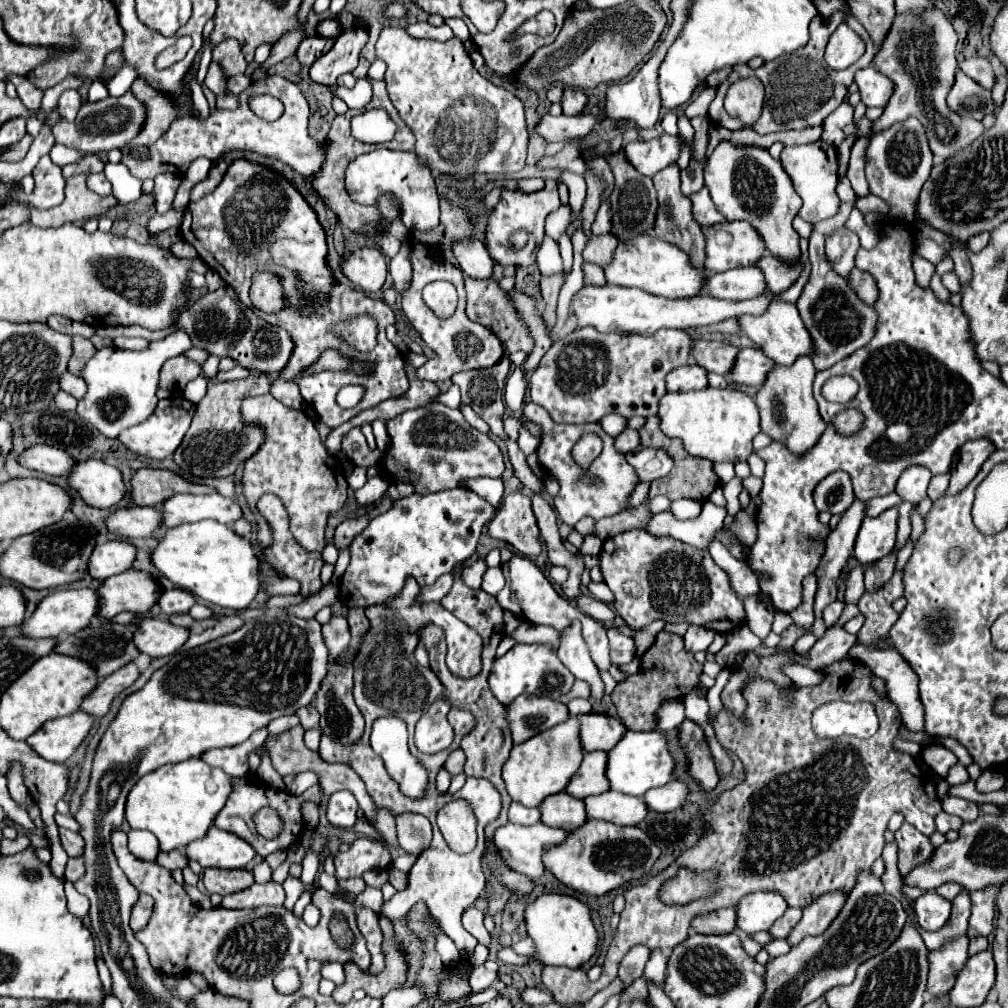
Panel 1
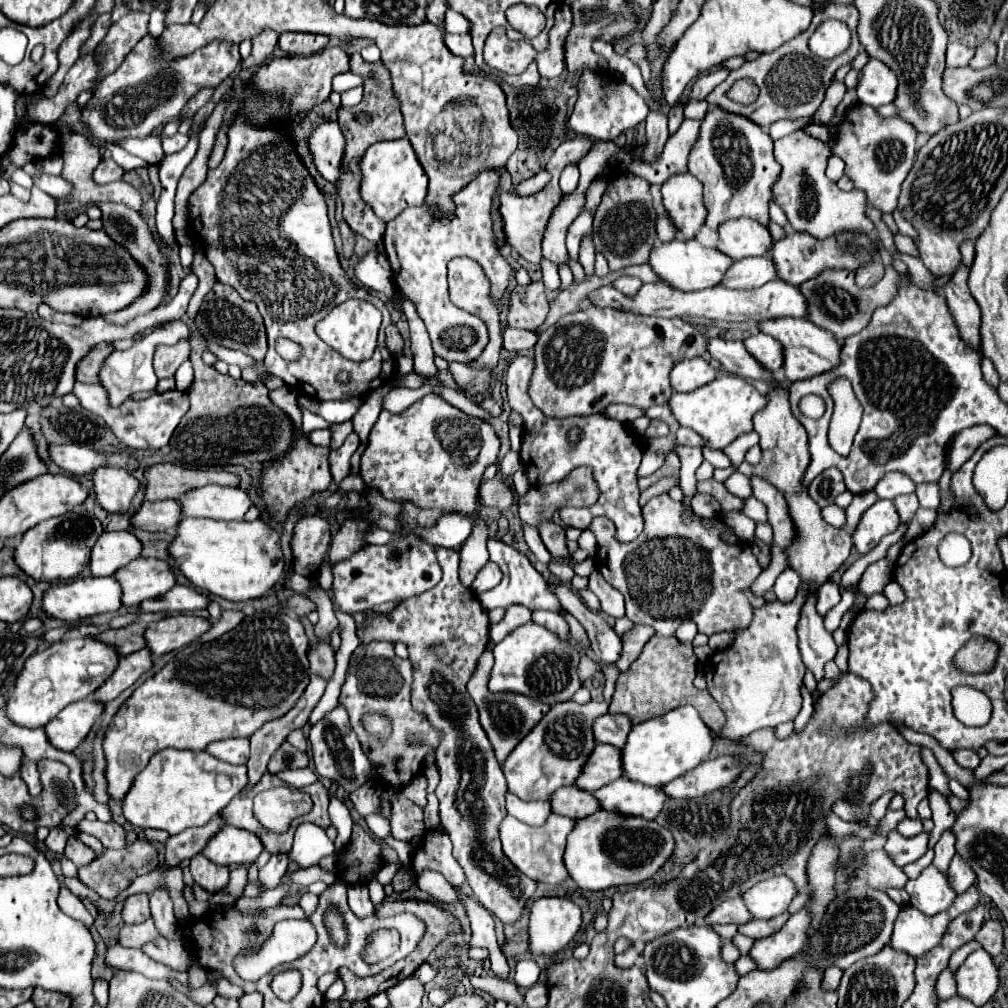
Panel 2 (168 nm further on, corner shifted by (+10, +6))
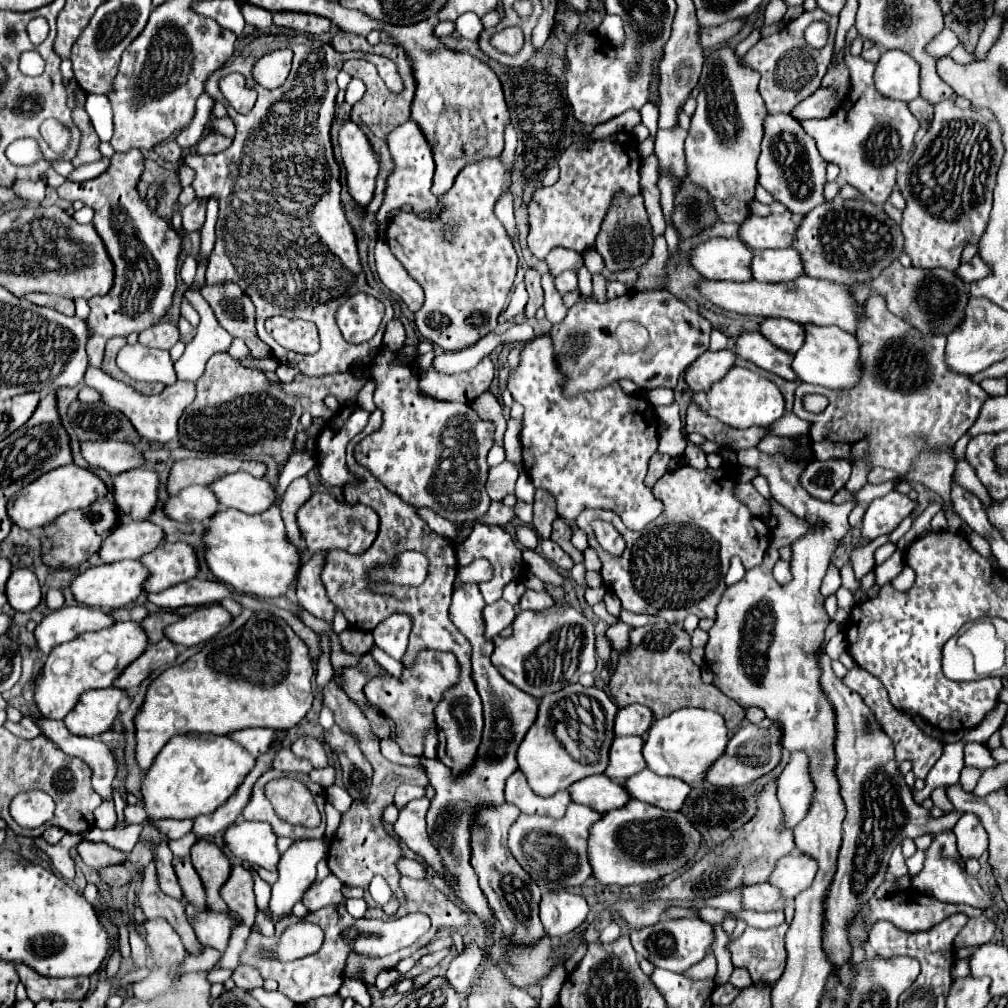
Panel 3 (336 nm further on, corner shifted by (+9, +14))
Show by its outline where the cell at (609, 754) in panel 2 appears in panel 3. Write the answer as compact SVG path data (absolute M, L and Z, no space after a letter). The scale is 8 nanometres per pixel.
M623 736L615 738L609 752L609 766L605 776L615 782L623 782L629 776L645 770L645 760L641 754L643 738L639 736Z

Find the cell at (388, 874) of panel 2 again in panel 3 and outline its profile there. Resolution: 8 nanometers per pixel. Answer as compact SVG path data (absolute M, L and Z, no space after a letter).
M403 857L401 860L398 860L396 866L403 876L425 878L425 868L419 862L415 862L415 860L407 860L407 858Z

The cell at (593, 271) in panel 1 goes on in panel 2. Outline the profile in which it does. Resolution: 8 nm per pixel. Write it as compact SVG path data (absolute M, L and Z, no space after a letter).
M624 276L624 278L618 278L616 282L614 282L614 286L624 294L624 296L634 296L638 290L640 290L640 286L642 286L642 282L638 280L638 278L630 278L630 276Z

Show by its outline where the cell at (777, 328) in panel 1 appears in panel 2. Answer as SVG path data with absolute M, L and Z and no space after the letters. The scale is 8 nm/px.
M794 318L766 320L766 324L760 324L760 330L770 336L776 336L776 340L782 342L784 352L786 352L786 360L784 360L786 382L798 382L798 380L812 378L828 370L834 370L840 364L840 348L842 348L840 342L834 338L832 332L818 328L810 320L794 320Z

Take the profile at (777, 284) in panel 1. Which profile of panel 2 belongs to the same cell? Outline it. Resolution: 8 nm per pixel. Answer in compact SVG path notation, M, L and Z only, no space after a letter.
M794 232L794 234L778 240L772 246L770 256L778 268L778 278L786 280L788 284L800 286L802 282L816 278L818 274L822 274L826 270L856 272L860 266L874 260L874 256L878 254L878 250L876 250L878 244L880 244L880 238L874 234L866 234L866 232L836 232L834 236L828 236L824 240L818 240L818 238L810 236L808 232Z

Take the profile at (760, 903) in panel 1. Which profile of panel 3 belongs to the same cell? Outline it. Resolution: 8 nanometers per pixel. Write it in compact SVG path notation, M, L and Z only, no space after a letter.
M787 854L777 862L777 866L771 872L767 882L771 886L779 888L779 894L783 896L783 900L789 902L799 892L803 892L811 886L815 872L817 872L817 864L809 856Z

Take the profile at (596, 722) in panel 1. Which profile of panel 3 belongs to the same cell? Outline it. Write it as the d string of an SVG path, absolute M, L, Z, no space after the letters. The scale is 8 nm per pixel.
M631 704L621 708L615 716L615 736L643 736L653 722L649 708L641 704Z

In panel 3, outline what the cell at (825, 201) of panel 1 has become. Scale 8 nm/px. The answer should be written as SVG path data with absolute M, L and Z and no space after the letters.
M789 114L767 116L765 136L761 142L761 156L757 162L759 184L773 194L773 198L785 204L793 214L807 214L819 204L825 204L825 166L827 162L819 156L815 140L803 132L801 124Z

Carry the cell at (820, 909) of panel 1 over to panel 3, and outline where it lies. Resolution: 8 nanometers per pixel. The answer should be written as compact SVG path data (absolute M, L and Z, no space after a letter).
M781 924L779 928L757 930L745 928L741 938L729 942L729 950L733 956L733 966L747 968L753 982L769 982L775 984L785 968L785 932L789 924Z

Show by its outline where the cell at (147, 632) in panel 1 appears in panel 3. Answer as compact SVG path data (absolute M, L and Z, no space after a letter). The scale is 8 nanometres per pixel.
M219 604L201 606L195 608L191 614L185 614L181 620L169 624L165 628L165 638L169 638L177 648L195 646L199 642L211 640L231 622L231 618L233 616Z

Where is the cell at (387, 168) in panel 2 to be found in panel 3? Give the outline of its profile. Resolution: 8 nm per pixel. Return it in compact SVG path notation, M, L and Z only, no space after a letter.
M409 120L403 126L395 128L395 132L387 134L387 146L393 158L393 174L389 176L387 188L385 188L385 200L381 204L381 208L375 214L375 222L377 222L377 230L381 228L381 224L389 218L389 212L401 206L409 206L415 214L425 214L425 212L435 212L440 209L439 199L431 196L431 180L433 180L433 156L431 156L431 148L427 144L427 140L423 140L423 134L419 130L419 126Z

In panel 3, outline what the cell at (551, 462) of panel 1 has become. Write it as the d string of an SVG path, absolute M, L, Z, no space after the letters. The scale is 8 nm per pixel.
M549 334L525 342L519 366L509 372L507 390L525 408L521 446L527 476L531 478L535 488L545 488L555 496L557 514L567 522L575 522L575 518L585 508L605 508L617 512L629 530L645 528L663 512L663 504L651 494L651 488L643 484L649 458L657 452L657 416L651 402L647 402L645 398L627 396L619 384L611 384L591 394L565 398L561 392L561 384L563 374L555 364Z

